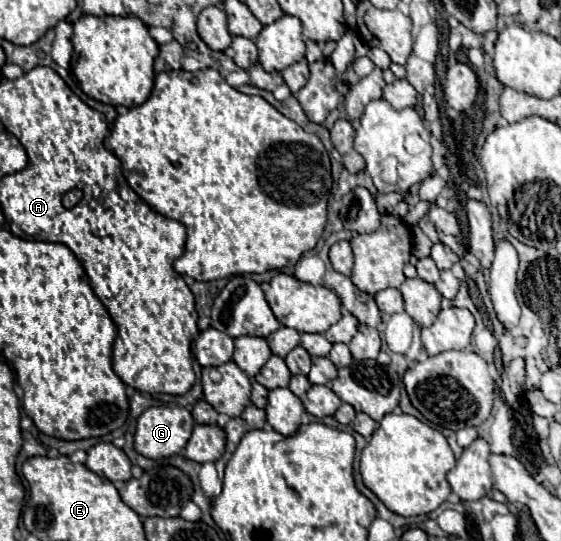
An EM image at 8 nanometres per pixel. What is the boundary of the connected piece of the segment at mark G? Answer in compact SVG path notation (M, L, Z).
M148 408L138 418L138 426L134 432L136 452L152 460L176 456L184 450L192 434L192 426L194 422L186 408Z

